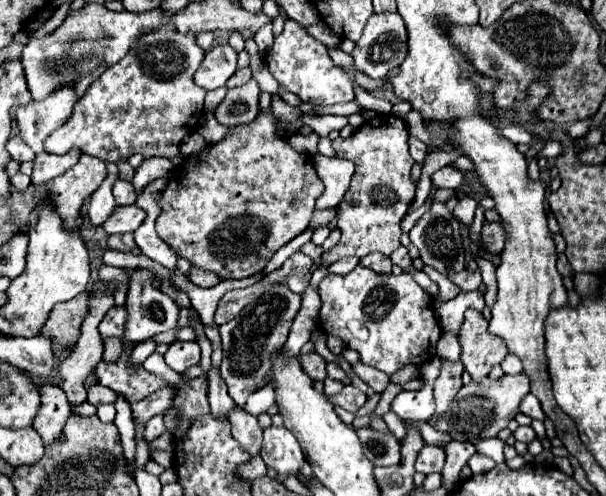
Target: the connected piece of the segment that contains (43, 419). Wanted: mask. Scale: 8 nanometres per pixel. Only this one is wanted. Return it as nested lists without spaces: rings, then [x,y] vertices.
[[[54,385],[40,387],[40,397],[40,413],[36,415],[32,427],[36,429],[36,433],[40,433],[44,445],[52,445],[60,439],[62,429],[70,417],[70,403],[66,399],[66,393]]]

